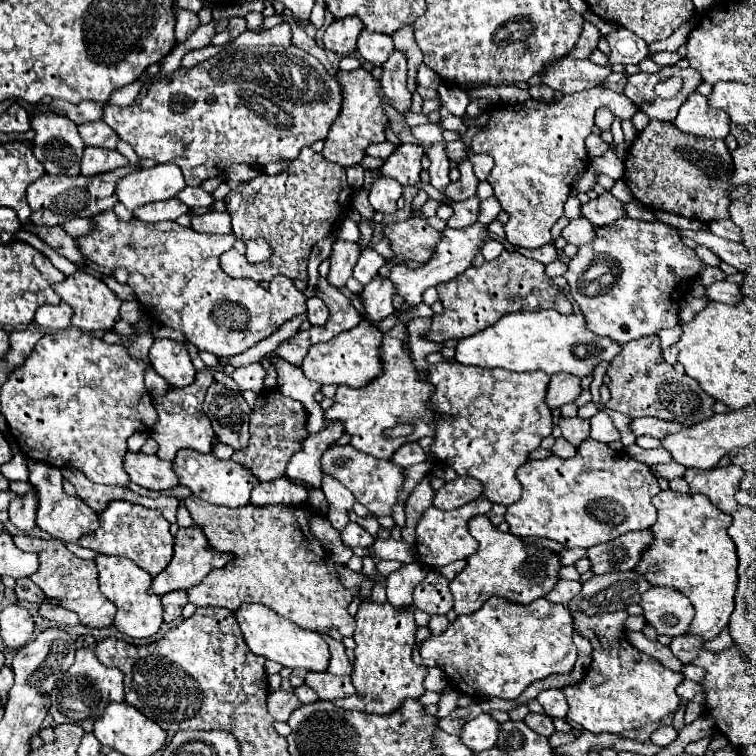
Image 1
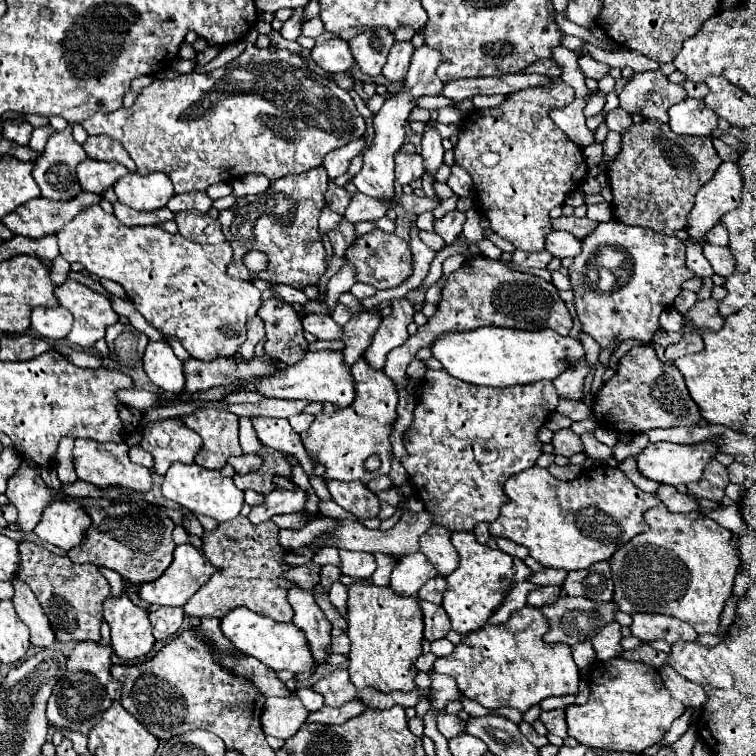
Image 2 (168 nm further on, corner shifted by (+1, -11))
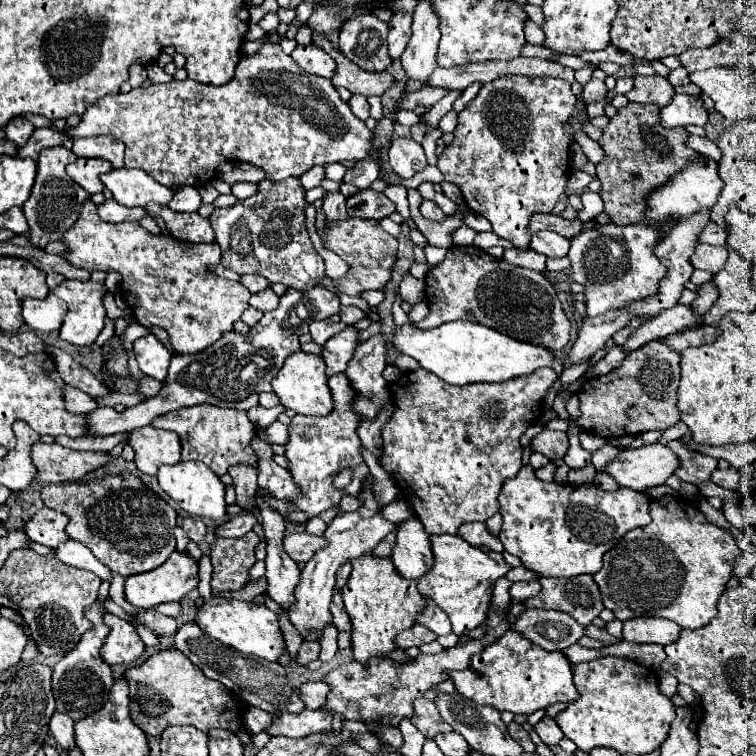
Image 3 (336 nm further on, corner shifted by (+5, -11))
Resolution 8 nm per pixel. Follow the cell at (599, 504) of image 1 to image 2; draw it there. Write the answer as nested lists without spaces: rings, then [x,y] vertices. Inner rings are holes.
[[[534,465],[528,471],[522,471],[520,475],[512,475],[504,483],[504,491],[508,491],[508,507],[500,513],[500,519],[496,523],[490,523],[490,535],[492,537],[504,537],[514,543],[520,543],[530,549],[530,555],[540,561],[546,567],[552,569],[586,569],[598,561],[610,559],[618,547],[626,545],[632,537],[646,533],[650,527],[644,521],[644,513],[658,505],[660,499],[654,493],[646,493],[638,489],[620,467],[608,467],[598,465],[586,473],[582,473],[574,481],[558,481],[552,477],[546,469]]]

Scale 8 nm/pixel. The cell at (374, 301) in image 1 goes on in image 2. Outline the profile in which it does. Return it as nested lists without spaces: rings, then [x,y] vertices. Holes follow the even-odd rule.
[[[372,309],[372,311],[364,311],[360,315],[354,315],[346,325],[344,325],[344,361],[348,365],[356,363],[362,353],[368,349],[368,345],[374,339],[374,333],[378,329],[382,321],[382,313],[380,309]]]

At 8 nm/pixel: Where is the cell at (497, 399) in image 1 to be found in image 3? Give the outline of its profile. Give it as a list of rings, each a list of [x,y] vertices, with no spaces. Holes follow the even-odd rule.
[[[546,367],[540,371],[534,371],[532,375],[522,375],[510,381],[502,381],[502,383],[476,383],[476,385],[448,385],[442,379],[438,379],[436,375],[432,375],[430,371],[424,369],[416,369],[410,373],[404,373],[398,377],[396,383],[390,385],[392,391],[392,399],[394,399],[394,413],[388,419],[388,423],[384,423],[382,427],[382,439],[384,439],[384,455],[380,465],[384,467],[386,473],[390,473],[394,477],[394,481],[402,487],[402,491],[406,493],[406,501],[410,503],[410,507],[414,509],[416,517],[422,521],[426,533],[430,535],[442,535],[442,533],[456,533],[458,527],[466,521],[486,521],[488,517],[498,513],[498,495],[502,491],[502,485],[506,479],[512,479],[518,475],[520,467],[522,467],[522,449],[520,449],[520,435],[531,425],[535,425],[542,414],[542,399],[548,391],[548,387],[558,379],[558,375],[554,373],[554,369]]]

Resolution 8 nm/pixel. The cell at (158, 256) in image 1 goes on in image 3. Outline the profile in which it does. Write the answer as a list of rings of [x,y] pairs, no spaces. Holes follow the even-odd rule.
[[[92,201],[84,203],[84,211],[76,225],[64,237],[68,245],[68,261],[88,271],[118,271],[122,275],[122,297],[134,317],[144,325],[158,325],[168,331],[170,343],[182,353],[196,353],[210,347],[248,307],[250,291],[212,273],[212,265],[220,263],[220,247],[202,243],[184,247],[184,241],[164,235],[152,235],[138,223],[104,223],[96,215]]]

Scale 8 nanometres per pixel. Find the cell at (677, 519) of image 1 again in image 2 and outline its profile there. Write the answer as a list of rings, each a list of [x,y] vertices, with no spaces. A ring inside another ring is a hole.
[[[656,505],[646,511],[644,519],[650,525],[648,533],[636,535],[624,547],[620,547],[610,563],[614,573],[614,601],[620,611],[632,613],[662,613],[672,615],[696,629],[698,635],[712,633],[718,635],[720,617],[724,603],[732,595],[734,577],[738,571],[738,555],[732,545],[732,535],[728,529],[720,527],[716,521],[698,513],[672,513],[666,505]]]

